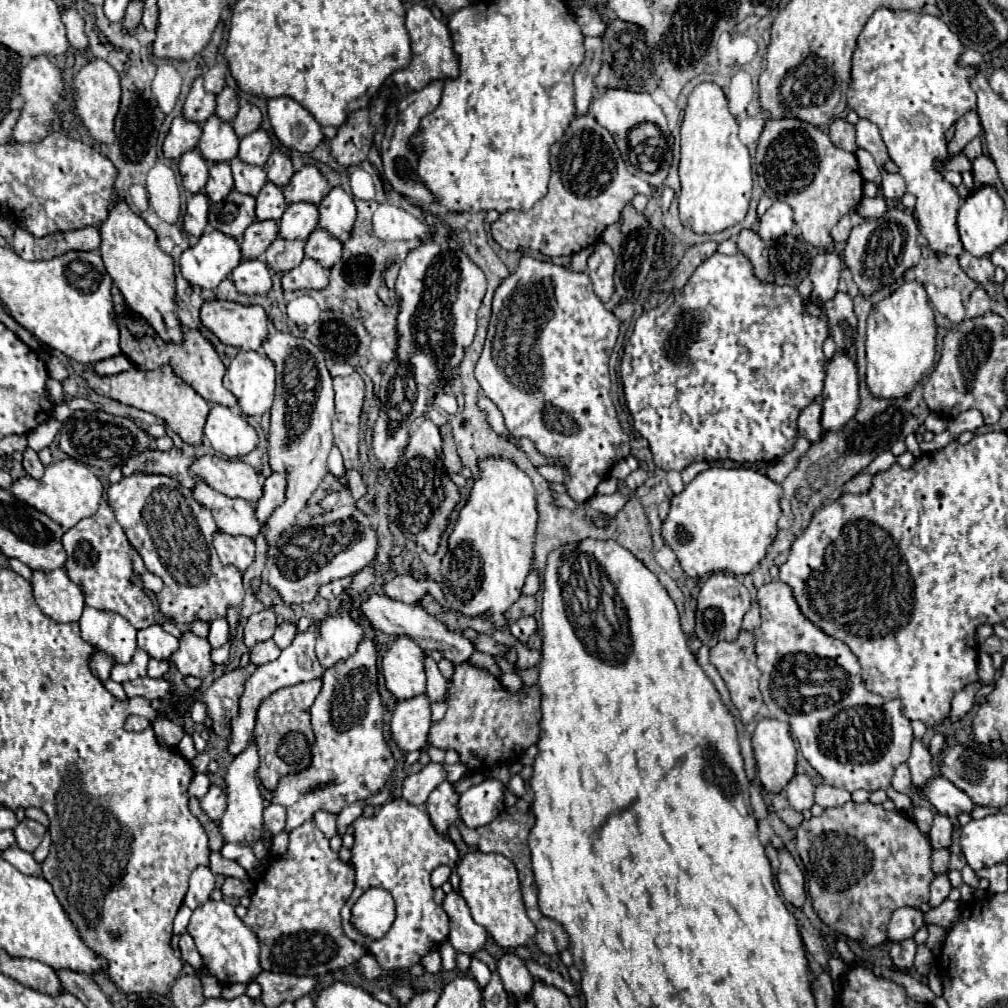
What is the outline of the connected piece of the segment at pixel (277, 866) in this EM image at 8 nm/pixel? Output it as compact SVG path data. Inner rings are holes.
M309 820L309 822L301 824L299 828L295 828L295 830L289 834L289 850L287 850L287 854L281 856L281 858L277 858L277 860L273 860L271 866L267 868L265 876L255 884L255 892L251 894L251 906L247 908L249 912L247 912L247 916L243 918L245 926L251 928L251 930L255 932L255 936L259 938L259 944L261 944L261 968L263 968L263 970L271 970L271 972L297 974L297 976L323 976L323 974L327 974L327 972L333 972L333 970L345 968L345 966L349 966L349 964L355 964L355 962L361 958L361 954L365 954L365 950L361 948L361 944L349 940L349 938L343 934L341 922L339 922L339 920L341 920L339 912L341 912L345 900L349 898L349 892L353 892L353 868L349 868L349 864L341 862L339 856L329 848L329 840L327 840L325 834L315 826L315 822Z

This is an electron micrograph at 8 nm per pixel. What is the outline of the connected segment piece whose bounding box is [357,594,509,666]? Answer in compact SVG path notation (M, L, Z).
M371 594L369 598L361 600L359 606L357 606L357 612L359 612L365 620L369 620L375 630L385 632L385 634L395 636L395 638L399 638L399 636L409 636L411 640L415 640L415 642L423 648L423 652L431 654L433 650L439 650L439 652L443 654L443 658L447 658L447 660L453 662L455 666L461 664L461 662L465 662L465 660L473 654L475 648L481 650L481 652L487 652L487 654L491 654L491 656L495 656L495 654L505 656L505 652L509 650L509 648L497 644L497 642L495 642L491 636L487 636L487 634L479 636L477 642L471 644L467 638L463 638L463 634L457 634L457 632L447 630L439 620L435 620L433 616L429 616L423 608L411 606L411 604L403 604L403 602L399 602L399 600L391 600L391 598L381 596L381 594Z

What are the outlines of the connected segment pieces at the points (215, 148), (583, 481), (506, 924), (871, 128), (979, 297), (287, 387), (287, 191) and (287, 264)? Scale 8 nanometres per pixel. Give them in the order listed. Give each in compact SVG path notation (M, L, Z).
M211 116L203 124L203 134L199 138L199 154L209 162L227 162L237 156L239 138L233 132L231 124L225 124L223 120L217 120L217 116Z
M523 254L517 270L495 290L493 314L483 352L475 366L475 378L501 410L511 436L529 438L543 456L561 460L559 466L571 474L565 486L575 502L587 502L609 468L631 454L629 436L617 420L609 394L609 356L617 336L619 318L595 296L591 278L585 272L573 272L567 266Z
M469 850L461 860L457 862L455 868L459 876L459 890L461 896L465 898L473 918L477 924L481 924L499 946L503 948L519 948L527 946L533 936L535 936L535 924L529 920L521 890L519 890L519 880L517 880L517 870L509 858L503 854L483 854L479 850Z
M859 118L855 128L857 128L857 146L867 150L875 158L877 166L883 166L889 160L889 154L881 140L879 128L873 122L869 122L867 118Z
M979 286L969 296L969 302L967 302L967 308L965 308L965 318L977 318L977 316L983 316L987 312L991 312L991 298L985 292L985 288Z
M275 332L261 348L265 356L273 360L277 372L277 390L269 418L269 466L273 472L281 472L287 478L285 502L275 508L265 522L265 540L267 546L273 548L277 538L295 522L297 514L305 508L307 500L329 472L327 456L333 448L333 386L331 374L325 368L323 352L309 344L309 340Z
M305 166L303 170L293 174L289 186L283 188L283 196L285 196L287 204L309 202L309 204L317 206L327 188L329 188L327 180L317 168L315 166Z
M273 240L273 244L265 252L265 264L271 272L287 272L301 264L303 260L303 240Z

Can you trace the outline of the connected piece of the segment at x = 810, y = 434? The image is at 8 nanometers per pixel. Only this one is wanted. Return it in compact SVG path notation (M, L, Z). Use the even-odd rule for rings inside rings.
M809 404L807 408L803 408L801 416L799 416L799 436L805 436L809 442L817 442L823 436L823 428L821 428L821 406L819 404Z

